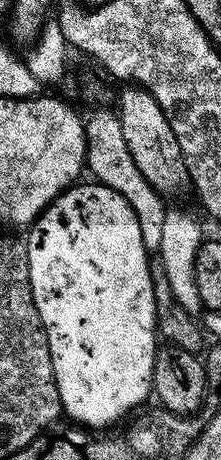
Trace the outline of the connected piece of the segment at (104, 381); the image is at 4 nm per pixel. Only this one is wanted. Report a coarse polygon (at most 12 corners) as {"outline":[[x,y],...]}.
{"outline":[[71,185],[25,236],[63,412],[151,398],[156,305],[132,205]]}

